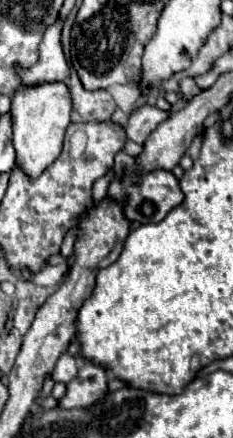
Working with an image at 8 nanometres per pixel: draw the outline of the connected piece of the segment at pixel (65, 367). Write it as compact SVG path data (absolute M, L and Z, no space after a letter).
M65 351L65 353L57 359L57 365L55 365L51 377L53 377L55 383L69 383L69 381L77 375L77 369L79 369L79 361Z

